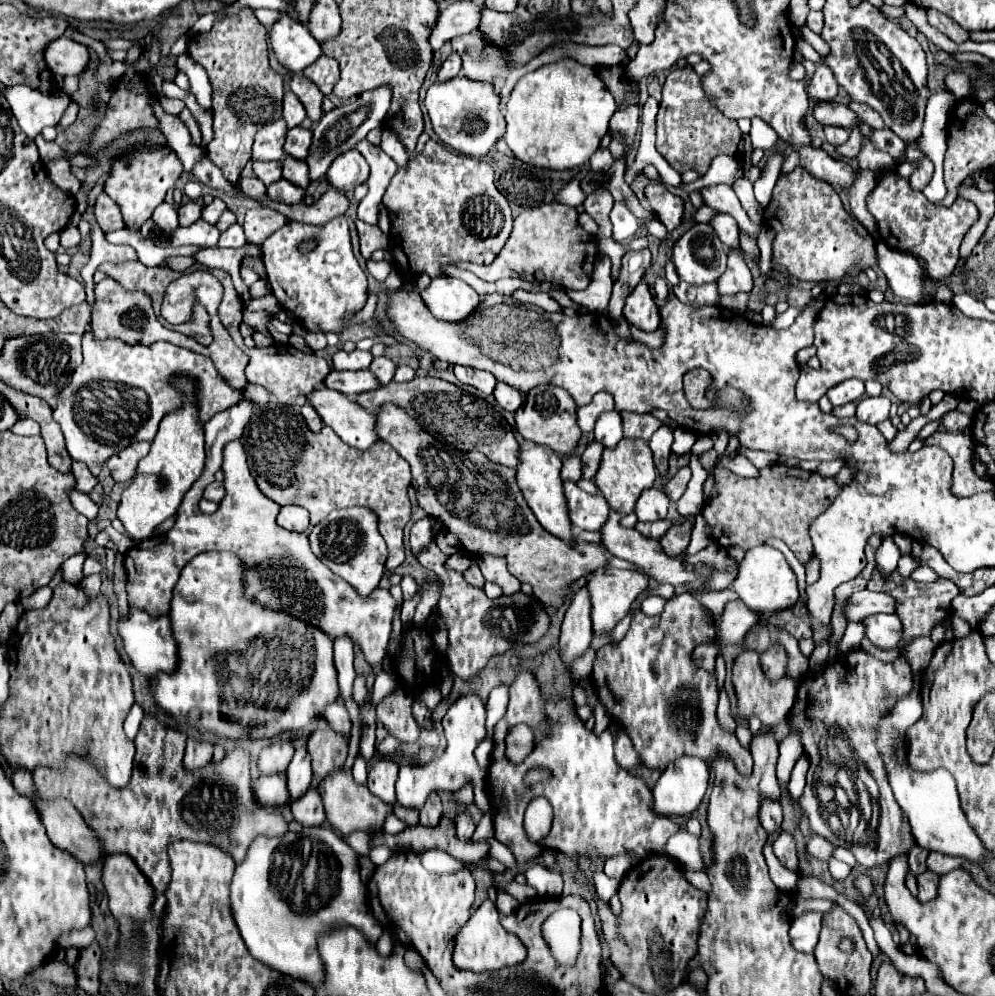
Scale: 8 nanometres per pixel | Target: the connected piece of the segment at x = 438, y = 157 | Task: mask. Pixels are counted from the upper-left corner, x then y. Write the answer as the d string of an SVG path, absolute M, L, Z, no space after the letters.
M428 140L424 152L410 158L408 168L398 168L382 202L390 212L388 250L394 256L399 268L406 266L402 274L410 280L420 276L420 272L426 272L430 278L442 276L442 266L456 266L460 262L492 264L492 260L500 254L512 230L510 204L506 196L502 196L494 186L494 168L484 160L450 152L436 140Z

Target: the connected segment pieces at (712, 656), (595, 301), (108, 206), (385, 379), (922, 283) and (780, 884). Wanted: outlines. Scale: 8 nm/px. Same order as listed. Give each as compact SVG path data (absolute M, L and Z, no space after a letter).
M714 644L698 646L698 648L694 648L694 660L692 662L694 662L694 666L704 668L706 672L714 672L716 656L718 656L718 648Z
M608 256L596 258L594 276L592 276L592 282L588 284L588 288L580 290L580 292L566 290L566 294L574 302L588 308L590 312L602 312L608 306L608 300L610 300L610 294L612 294L612 284L614 284L612 278L610 278L610 270L612 270L612 262L610 262Z
M104 192L98 196L94 212L96 212L96 220L104 232L112 232L112 230L118 230L124 226L118 204L114 204L114 200L110 200L110 196Z
M374 358L372 364L370 364L370 372L378 378L378 382L380 382L382 386L392 380L394 370L396 370L396 366L394 366L394 362L388 360L388 358Z
M882 240L876 244L876 250L880 256L878 266L898 298L910 300L912 304L934 300L934 294L926 290L926 280L922 280L922 268L918 268L918 260L912 254L894 250Z
M766 844L766 846L764 846L764 856L766 856L768 868L770 868L770 878L772 878L772 882L776 884L776 888L778 888L780 892L796 894L796 890L798 890L798 886L796 886L796 884L798 884L798 874L786 870L786 868L778 862L778 858L776 858L774 852L772 852L772 844Z

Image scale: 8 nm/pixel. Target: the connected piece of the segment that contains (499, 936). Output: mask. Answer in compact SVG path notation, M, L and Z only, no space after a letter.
M484 900L474 914L470 916L468 924L464 924L458 930L458 936L454 940L454 964L472 972L484 972L484 970L500 970L504 966L520 964L526 958L526 948L518 936L504 930L500 924L500 914L496 910L496 904L492 900Z

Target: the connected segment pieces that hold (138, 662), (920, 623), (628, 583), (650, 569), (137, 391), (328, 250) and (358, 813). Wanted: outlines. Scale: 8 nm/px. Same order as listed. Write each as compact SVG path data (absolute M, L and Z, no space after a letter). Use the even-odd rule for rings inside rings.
M130 608L128 614L118 618L118 634L122 638L124 650L130 656L134 668L142 672L144 676L154 676L160 670L172 672L176 668L176 642L170 632L170 620L168 616L152 618L140 608Z
M902 578L902 582L896 586L888 586L886 582L884 590L890 592L898 602L896 616L904 624L904 640L912 640L914 636L930 636L934 624L950 614L950 602L960 594L958 586L946 578L938 578L936 582L914 582L910 578Z
M608 568L604 572L596 572L594 576L588 578L586 590L590 592L592 600L592 628L596 636L608 636L614 626L628 614L632 602L648 588L648 578L642 572L634 570L618 570L618 568Z
M610 510L610 516L608 516L604 528L600 530L600 534L602 534L602 544L606 546L606 550L612 556L618 556L622 560L638 564L640 568L644 568L646 574L656 578L660 584L672 584L676 588L676 594L692 592L692 590L700 588L702 584L706 584L708 590L724 590L724 588L730 588L730 584L736 576L736 568L728 560L728 552L722 546L710 544L704 550L700 550L696 556L686 558L682 554L682 556L670 558L670 556L666 556L666 552L662 550L658 540L650 540L634 528L624 528L620 524L620 514L614 512L614 510Z
M88 324L88 330L82 334L82 352L84 352L84 362L74 370L70 384L60 392L60 396L58 396L58 406L56 406L56 410L54 410L54 420L56 420L56 422L60 424L60 428L62 428L62 434L64 434L64 438L66 438L66 450L68 450L68 454L72 456L72 460L84 462L84 464L88 466L88 470L90 470L94 476L98 476L100 470L102 470L102 466L104 466L104 462L106 462L110 456L114 456L116 452L120 452L122 448L126 448L126 446L130 446L130 444L134 444L134 442L140 442L140 440L152 442L154 436L156 436L156 432L158 432L160 420L162 420L172 408L178 408L178 406L180 406L180 396L178 396L178 392L174 392L174 390L168 386L168 376L170 376L170 374L174 374L174 372L186 372L186 374L190 374L192 378L196 378L196 382L198 382L198 392L202 392L202 394L200 394L200 418L202 418L204 422L210 420L210 416L214 416L218 410L226 410L226 408L234 406L234 404L242 398L242 390L230 388L230 384L226 384L226 380L222 380L222 374L218 372L218 368L214 368L214 362L212 362L208 356L190 352L190 350L180 348L180 346L174 346L174 344L170 344L170 342L154 342L154 344L150 344L150 346L142 346L142 344L126 344L124 340L118 340L118 338L96 340L96 336L90 332L90 324Z
M334 218L322 224L322 228L314 228L312 224L286 222L262 244L262 262L266 266L266 280L272 294L278 298L284 310L294 314L302 328L314 334L336 332L340 342L358 342L362 338L378 338L386 334L376 316L366 322L354 322L356 314L366 306L368 280L356 256L352 254L346 218ZM308 240L314 240L316 246L302 254L300 246Z
M338 768L338 772L332 772L328 776L328 780L324 780L318 786L318 792L324 800L324 810L326 810L328 824L344 836L354 832L354 830L368 830L368 828L374 828L378 824L384 824L386 814L392 812L390 804L378 800L378 796L368 792L366 784L356 784L352 772L344 770L344 768Z

